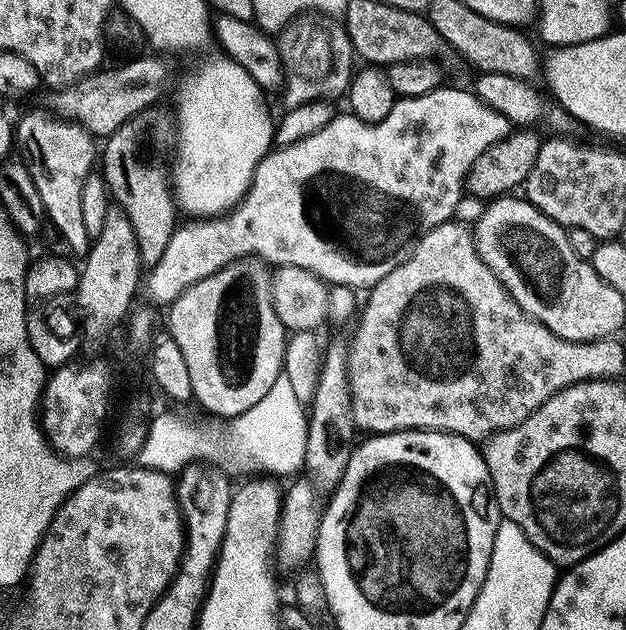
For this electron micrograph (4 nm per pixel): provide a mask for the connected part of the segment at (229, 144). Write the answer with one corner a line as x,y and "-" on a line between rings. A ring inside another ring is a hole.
217,49
178,81
171,186
178,208
186,216
224,215
248,191
259,161
275,143
275,119
269,116
264,98
251,73

